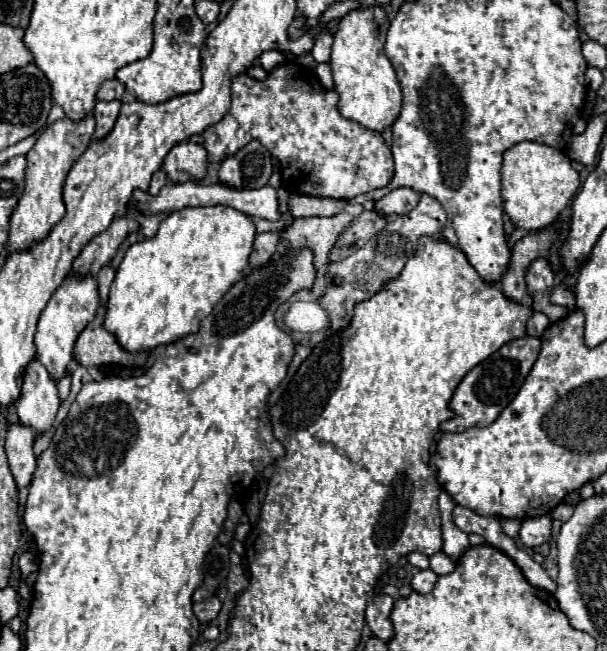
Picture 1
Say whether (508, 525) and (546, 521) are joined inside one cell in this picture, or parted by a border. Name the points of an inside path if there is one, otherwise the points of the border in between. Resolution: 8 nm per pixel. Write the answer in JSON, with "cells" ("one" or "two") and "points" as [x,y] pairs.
{"cells":"two","points":[[516,540],[518,537],[518,531],[520,531],[520,527],[522,526],[523,520]]}

